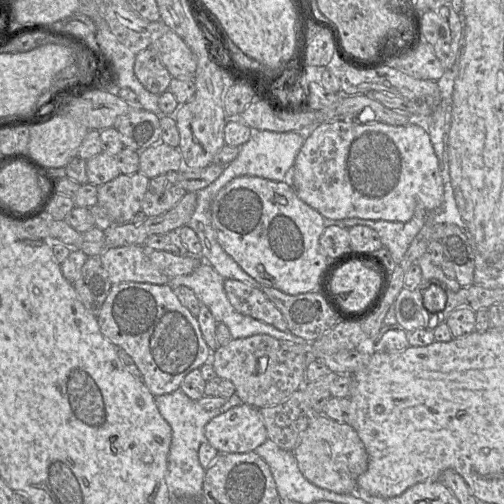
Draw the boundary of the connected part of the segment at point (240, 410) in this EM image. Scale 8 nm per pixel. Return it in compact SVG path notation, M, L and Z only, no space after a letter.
M244 403L211 419L204 434L220 454L251 452L268 439L259 409Z

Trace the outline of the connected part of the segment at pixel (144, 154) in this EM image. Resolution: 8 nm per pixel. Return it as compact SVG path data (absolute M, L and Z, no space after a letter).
M159 142L139 153L139 172L149 179L186 167L179 147Z

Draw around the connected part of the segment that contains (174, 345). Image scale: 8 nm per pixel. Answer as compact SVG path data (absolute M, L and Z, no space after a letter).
M139 282L112 284L97 319L102 334L133 359L142 374L142 381L154 396L172 393L179 389L184 377L209 362L212 356L197 317L180 302L174 289L168 284Z

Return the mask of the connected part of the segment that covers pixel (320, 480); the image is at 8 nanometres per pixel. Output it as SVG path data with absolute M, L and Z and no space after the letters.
M318 414L302 433L293 450L304 477L314 485L339 494L356 494L357 478L368 468L368 455L353 427Z

